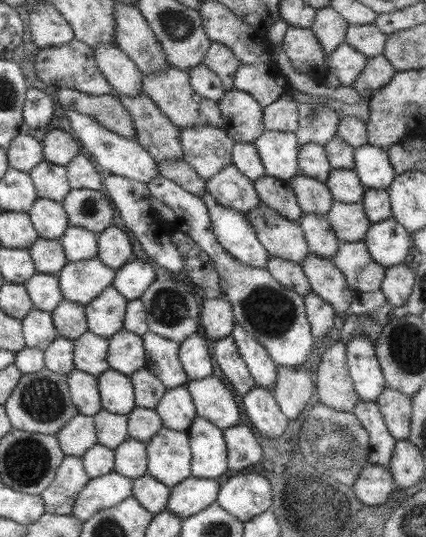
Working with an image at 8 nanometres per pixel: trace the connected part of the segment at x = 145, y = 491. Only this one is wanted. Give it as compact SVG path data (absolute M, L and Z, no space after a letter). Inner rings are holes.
M150 474L134 479L134 496L155 515L168 508L171 494L171 487Z

